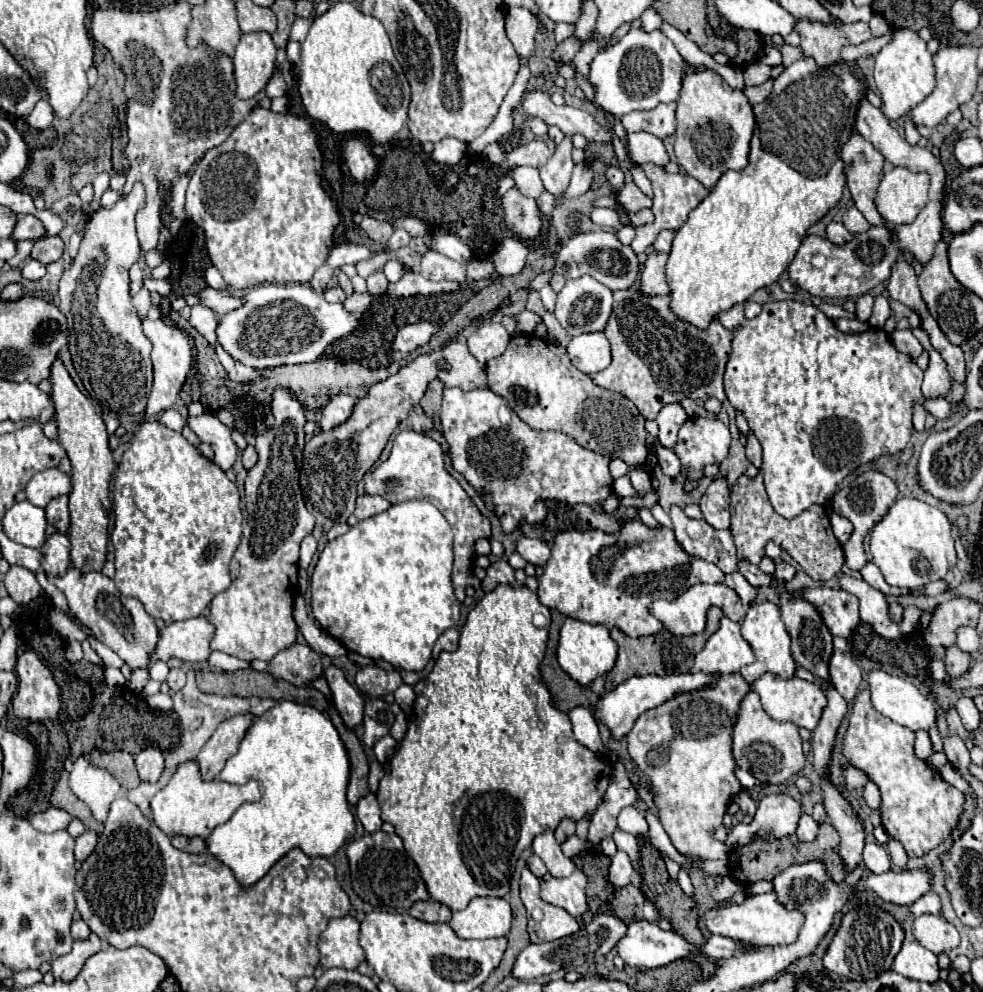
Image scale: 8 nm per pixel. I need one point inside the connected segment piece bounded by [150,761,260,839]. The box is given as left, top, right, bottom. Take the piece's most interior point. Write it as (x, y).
(188, 806)

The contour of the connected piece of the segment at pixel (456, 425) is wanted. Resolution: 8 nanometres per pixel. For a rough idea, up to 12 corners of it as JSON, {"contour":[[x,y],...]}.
{"contour":[[446,387],[452,467],[506,535],[548,499],[602,511],[608,457]]}

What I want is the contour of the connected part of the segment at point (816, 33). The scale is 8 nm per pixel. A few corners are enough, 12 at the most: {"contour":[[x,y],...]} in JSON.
{"contour":[[796,21],[800,47],[818,67],[844,45],[872,39],[868,23],[830,27]]}

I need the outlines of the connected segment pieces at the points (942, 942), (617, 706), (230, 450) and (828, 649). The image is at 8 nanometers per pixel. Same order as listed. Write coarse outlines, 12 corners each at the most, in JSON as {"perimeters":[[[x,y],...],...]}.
{"perimeters":[[[920,915],[912,933],[932,953],[958,947],[960,935],[942,915]],[[704,673],[630,677],[592,707],[614,739],[676,693],[712,685]],[[214,413],[188,417],[188,427],[232,469],[238,447]],[[804,599],[780,605],[796,663],[828,681],[832,635]]]}

